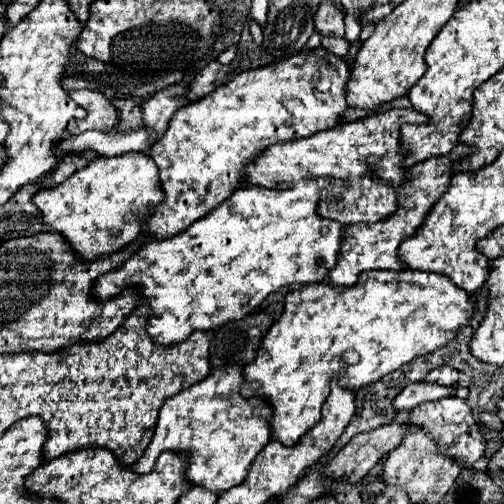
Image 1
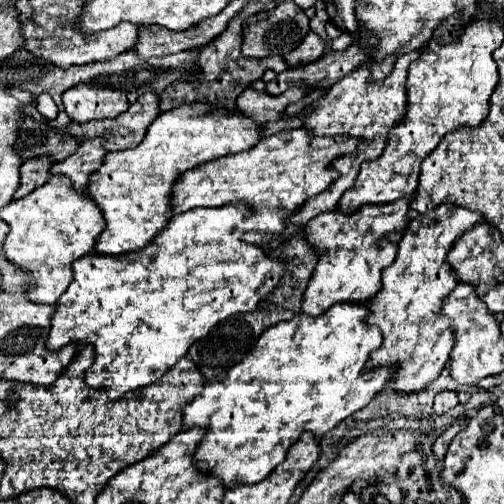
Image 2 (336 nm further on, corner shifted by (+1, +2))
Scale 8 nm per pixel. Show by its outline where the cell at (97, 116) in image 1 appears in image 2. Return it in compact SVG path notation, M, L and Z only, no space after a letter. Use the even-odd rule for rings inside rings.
M74 86L62 96L66 114L78 122L86 124L90 120L116 118L118 114L128 110L126 94L110 88L94 88L94 86Z

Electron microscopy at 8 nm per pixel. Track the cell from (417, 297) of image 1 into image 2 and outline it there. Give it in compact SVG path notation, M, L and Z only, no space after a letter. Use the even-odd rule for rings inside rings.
M358 302L332 306L318 318L310 318L304 312L294 314L292 320L278 322L262 332L254 350L240 364L232 366L224 376L206 382L198 398L194 398L194 402L182 410L182 428L208 428L206 438L196 450L198 466L220 478L226 488L232 488L232 484L256 484L286 458L288 448L298 442L304 430L310 430L316 434L316 438L322 438L344 418L364 408L382 388L388 386L396 374L396 364L366 368L370 354L382 346L382 332L376 326L366 324L368 314L370 308L366 304L358 306Z

